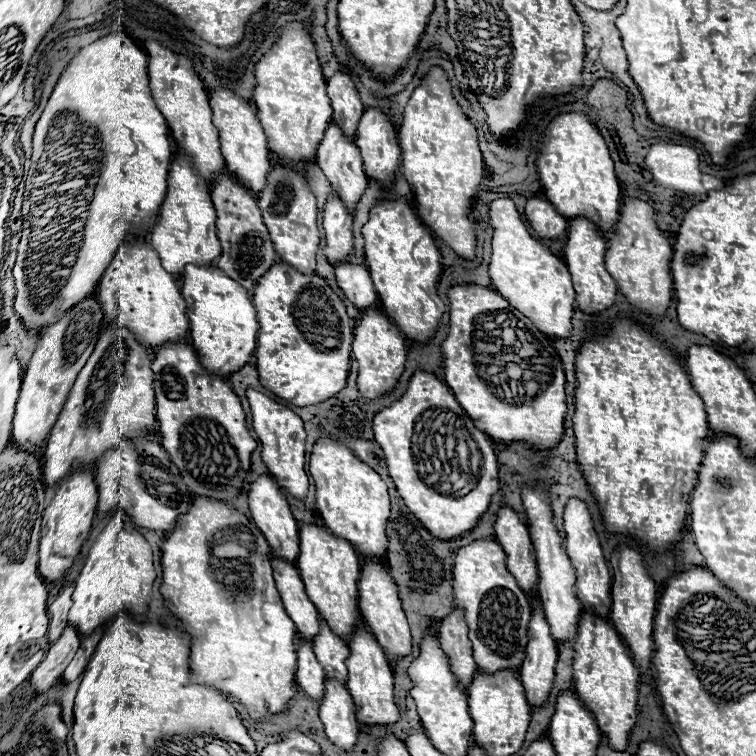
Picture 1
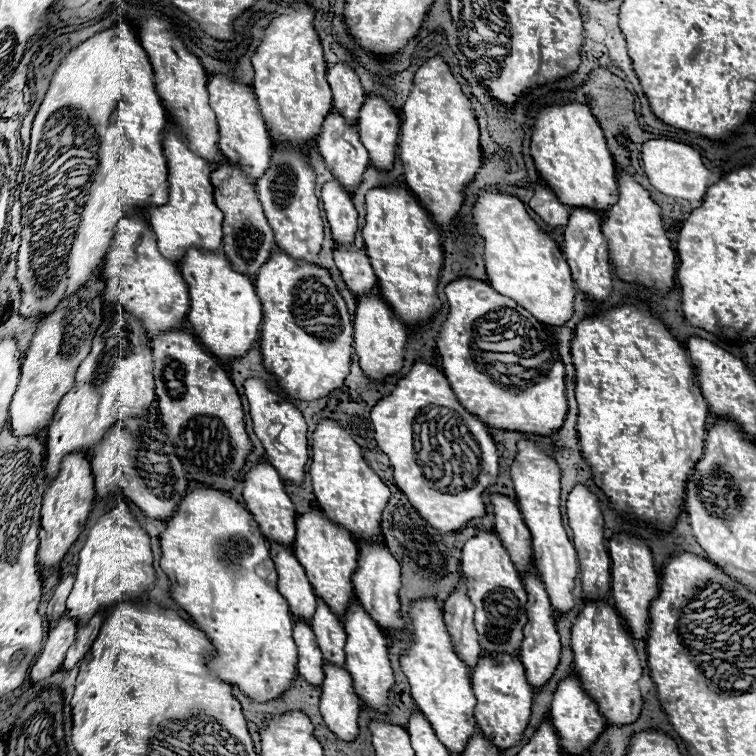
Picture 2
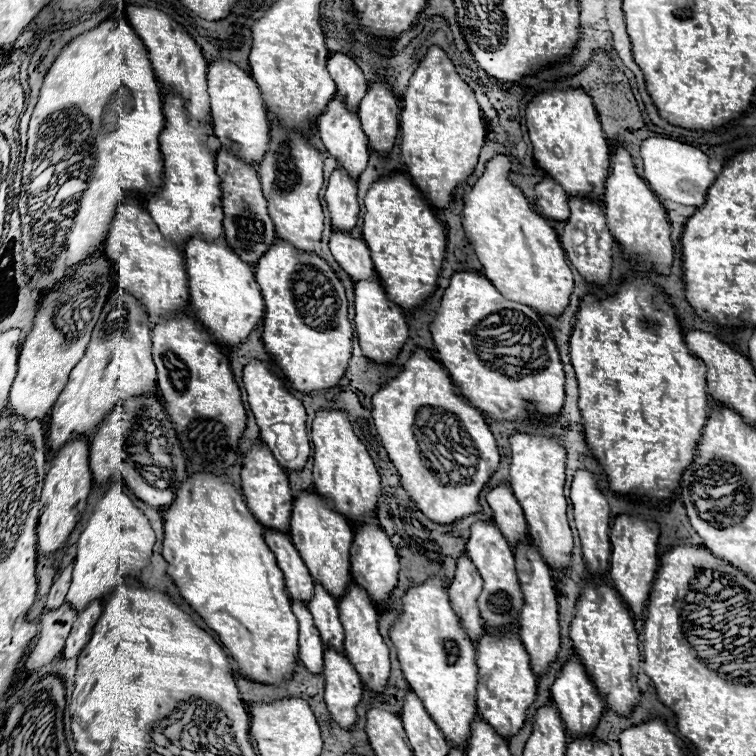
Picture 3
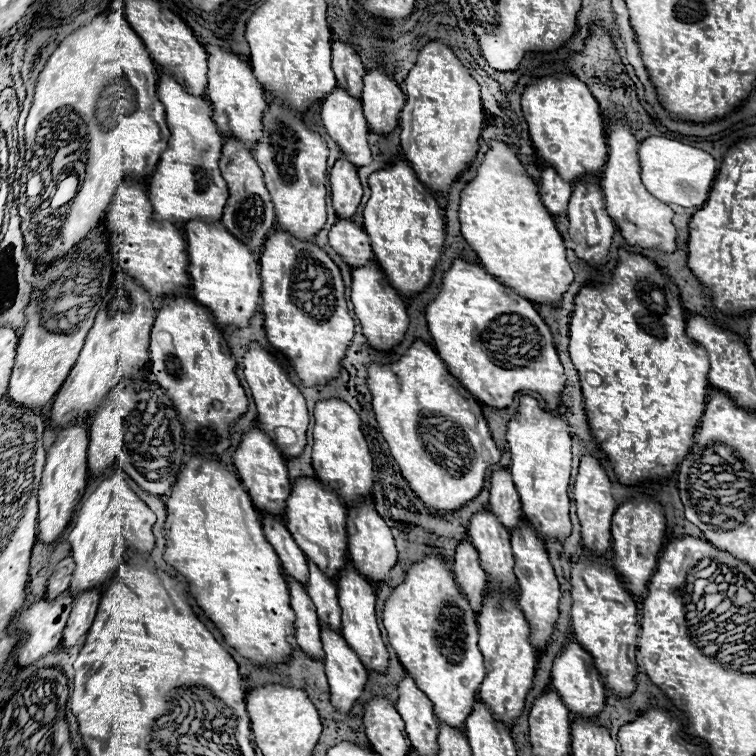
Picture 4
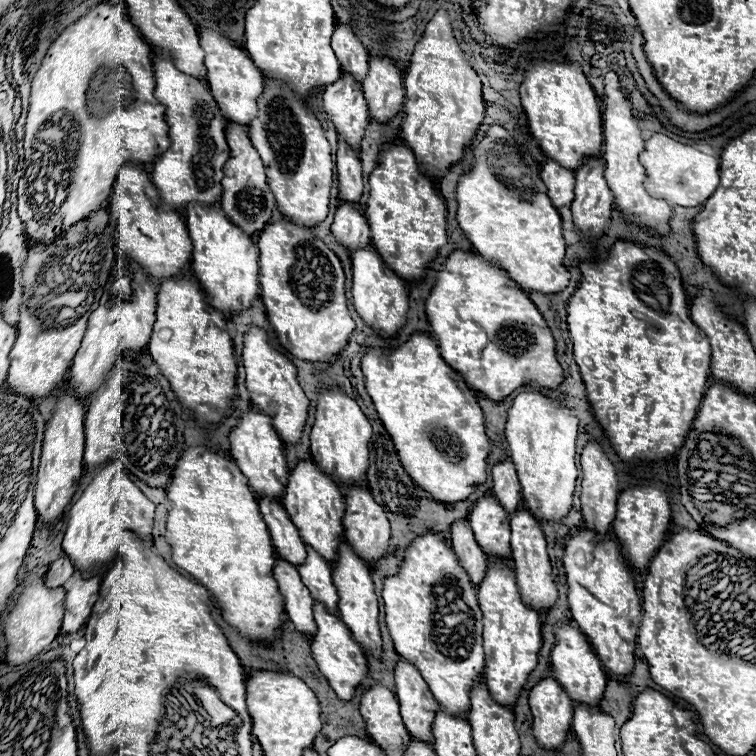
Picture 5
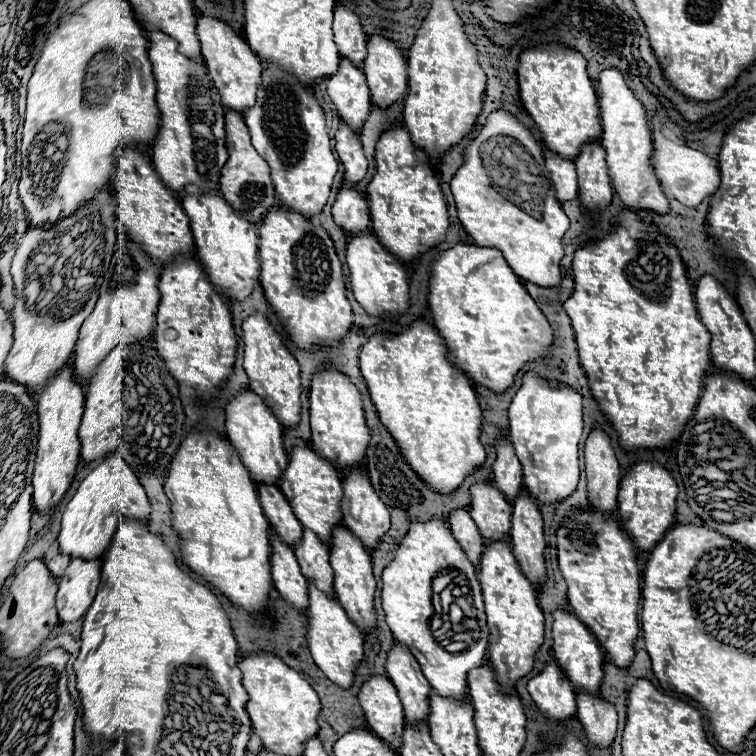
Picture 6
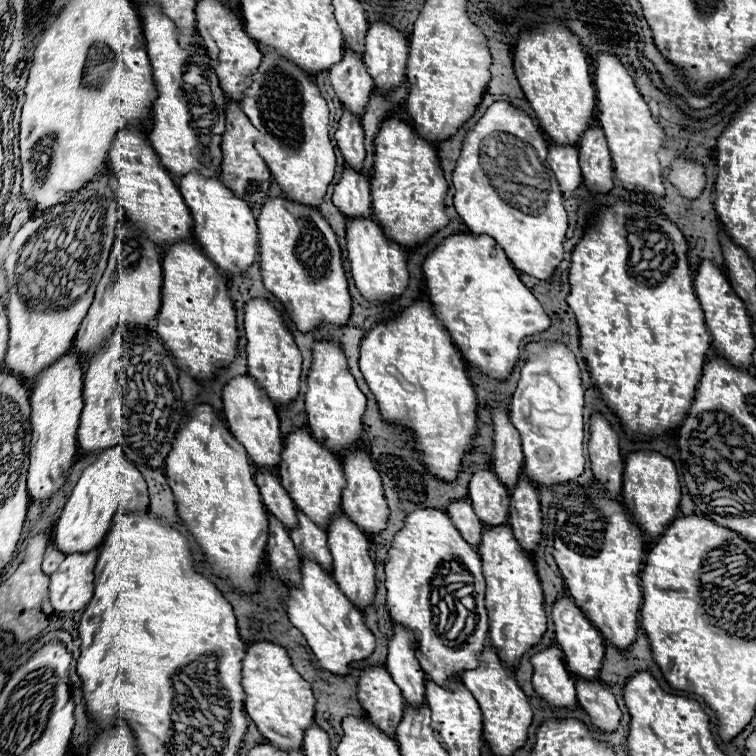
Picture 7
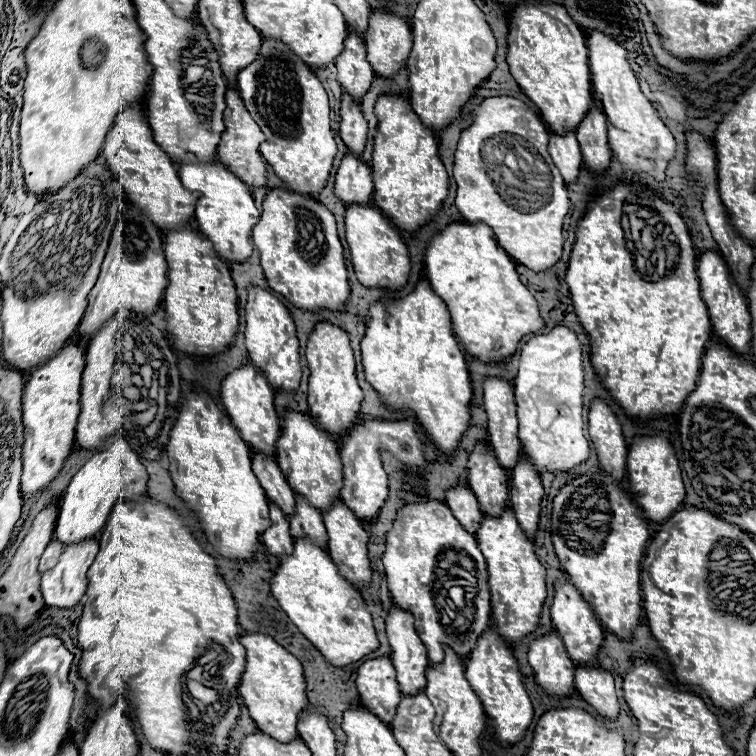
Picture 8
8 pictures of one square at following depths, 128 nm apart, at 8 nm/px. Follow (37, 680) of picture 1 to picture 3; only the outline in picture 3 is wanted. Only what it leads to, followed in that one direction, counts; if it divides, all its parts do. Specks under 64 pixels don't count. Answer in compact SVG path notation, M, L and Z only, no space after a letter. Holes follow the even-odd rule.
M64 602L56 610L42 610L42 614L38 616L38 642L24 662L26 670L34 672L46 666L62 652L64 640L72 628L72 620L76 620L76 610L68 602Z

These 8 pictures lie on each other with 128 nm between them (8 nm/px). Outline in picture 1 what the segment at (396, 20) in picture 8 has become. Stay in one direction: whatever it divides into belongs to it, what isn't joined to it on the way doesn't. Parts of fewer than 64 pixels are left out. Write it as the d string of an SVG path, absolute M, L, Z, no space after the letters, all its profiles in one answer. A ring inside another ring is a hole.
M368 108L356 130L356 144L364 156L368 178L388 186L400 166L400 146L396 128L380 108Z

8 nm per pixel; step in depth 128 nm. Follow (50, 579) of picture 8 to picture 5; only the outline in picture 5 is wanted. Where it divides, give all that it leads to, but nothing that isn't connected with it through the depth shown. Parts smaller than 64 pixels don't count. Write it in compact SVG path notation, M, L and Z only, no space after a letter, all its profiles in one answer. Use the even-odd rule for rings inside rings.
M76 570L70 580L64 584L66 598L64 598L64 624L62 632L72 634L76 632L90 616L90 610L94 602L98 600L98 588L100 588L102 574L94 574L90 578L84 578L80 570Z

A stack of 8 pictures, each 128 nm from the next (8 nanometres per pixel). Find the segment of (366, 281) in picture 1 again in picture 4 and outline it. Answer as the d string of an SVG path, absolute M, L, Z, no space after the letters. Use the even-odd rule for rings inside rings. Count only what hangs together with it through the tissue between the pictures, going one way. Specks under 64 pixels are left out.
M338 218L336 224L332 226L330 234L330 246L352 266L364 264L364 260L374 260L370 238L364 232L362 226L348 218Z

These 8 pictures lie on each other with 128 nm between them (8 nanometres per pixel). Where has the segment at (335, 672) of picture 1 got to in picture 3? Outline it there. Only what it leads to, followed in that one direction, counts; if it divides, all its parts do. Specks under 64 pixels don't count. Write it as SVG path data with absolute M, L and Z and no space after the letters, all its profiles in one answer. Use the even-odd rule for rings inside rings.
M314 582L314 594L308 602L308 608L316 620L316 628L320 630L320 638L324 644L332 644L334 648L344 650L344 630L338 620L338 600L330 596L318 582Z

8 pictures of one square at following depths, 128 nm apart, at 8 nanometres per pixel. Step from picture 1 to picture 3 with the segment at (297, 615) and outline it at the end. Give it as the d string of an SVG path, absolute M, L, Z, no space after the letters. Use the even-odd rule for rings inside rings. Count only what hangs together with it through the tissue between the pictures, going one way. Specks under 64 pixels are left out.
M268 528L264 538L266 538L266 544L272 548L272 552L276 554L278 566L284 572L284 580L286 580L286 588L288 588L290 598L308 602L308 596L312 596L314 580L312 580L304 560L300 558L298 550L294 548L290 536L280 530Z

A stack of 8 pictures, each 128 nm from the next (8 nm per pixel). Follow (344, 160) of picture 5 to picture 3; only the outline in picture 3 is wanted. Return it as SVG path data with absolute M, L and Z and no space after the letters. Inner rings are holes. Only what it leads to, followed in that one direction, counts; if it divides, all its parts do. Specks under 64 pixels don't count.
M336 168L328 180L328 188L324 194L334 230L344 228L346 232L350 232L356 226L360 212L356 196L358 196L356 180L350 178L344 168Z

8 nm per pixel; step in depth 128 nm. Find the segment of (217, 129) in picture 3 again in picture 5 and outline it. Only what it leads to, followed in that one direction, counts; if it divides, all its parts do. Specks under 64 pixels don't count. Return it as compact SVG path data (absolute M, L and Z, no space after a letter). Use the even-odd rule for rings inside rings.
M208 28L200 30L200 46L206 52L204 66L208 70L208 86L218 102L218 108L224 112L224 116L232 122L238 122L242 126L248 126L252 116L256 116L256 100L260 92L264 90L264 74L254 66L252 58L244 48L238 48L232 44L230 38L212 32Z

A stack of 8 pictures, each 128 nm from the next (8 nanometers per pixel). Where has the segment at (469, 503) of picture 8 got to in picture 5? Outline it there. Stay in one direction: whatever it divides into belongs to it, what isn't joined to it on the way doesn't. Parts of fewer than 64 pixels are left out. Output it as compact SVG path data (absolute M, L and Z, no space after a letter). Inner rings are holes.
M458 520L450 528L452 548L460 556L460 564L464 564L464 570L468 572L472 584L480 584L484 578L484 568L488 568L488 556L478 546L472 528L466 520Z

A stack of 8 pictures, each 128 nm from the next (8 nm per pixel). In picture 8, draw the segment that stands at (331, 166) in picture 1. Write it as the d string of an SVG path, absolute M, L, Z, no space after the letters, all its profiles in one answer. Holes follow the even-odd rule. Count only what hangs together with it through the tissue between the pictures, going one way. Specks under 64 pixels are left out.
M350 32L344 44L344 52L336 58L336 80L340 82L344 92L348 92L354 100L360 100L370 88L376 74L366 60L366 44L362 36Z

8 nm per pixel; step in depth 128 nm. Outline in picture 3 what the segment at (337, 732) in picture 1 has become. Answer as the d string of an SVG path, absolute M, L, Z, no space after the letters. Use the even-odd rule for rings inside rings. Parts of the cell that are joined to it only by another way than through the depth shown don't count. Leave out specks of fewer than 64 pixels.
M326 646L324 650L324 678L326 678L326 706L332 718L342 728L352 728L356 722L356 704L362 698L362 680L346 654Z

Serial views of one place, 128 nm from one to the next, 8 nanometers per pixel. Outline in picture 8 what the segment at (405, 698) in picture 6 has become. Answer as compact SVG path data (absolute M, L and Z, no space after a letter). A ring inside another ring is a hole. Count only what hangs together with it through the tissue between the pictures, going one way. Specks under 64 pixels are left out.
M394 606L388 616L386 616L386 634L388 634L388 640L390 640L390 646L392 646L392 662L394 662L394 668L398 672L398 684L400 684L400 690L402 692L420 692L426 684L426 668L430 666L428 662L428 652L422 644L422 640L418 638L416 630L414 630L414 616L408 612L408 610L402 610L398 606Z

